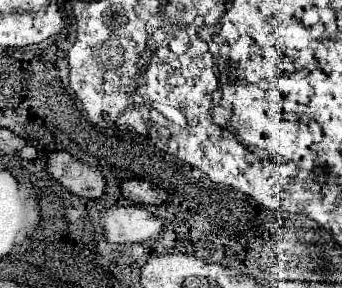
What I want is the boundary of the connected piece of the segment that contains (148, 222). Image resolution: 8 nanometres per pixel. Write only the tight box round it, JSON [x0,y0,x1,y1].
[102,206,166,244]

